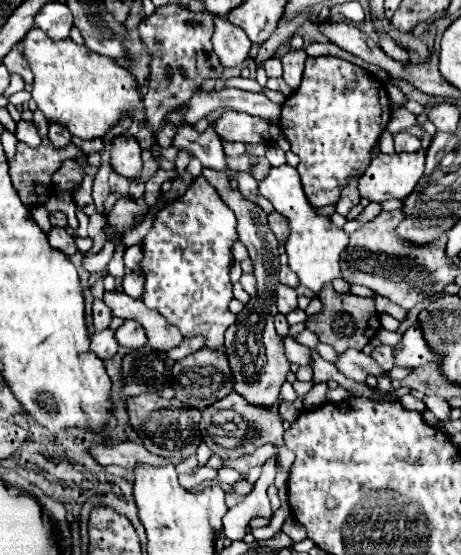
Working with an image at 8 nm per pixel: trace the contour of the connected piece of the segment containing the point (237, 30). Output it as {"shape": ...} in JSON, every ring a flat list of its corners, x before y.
{"shape":[[214,16,212,44,224,66,240,66,252,46,246,32,240,26,232,24,226,16]]}

